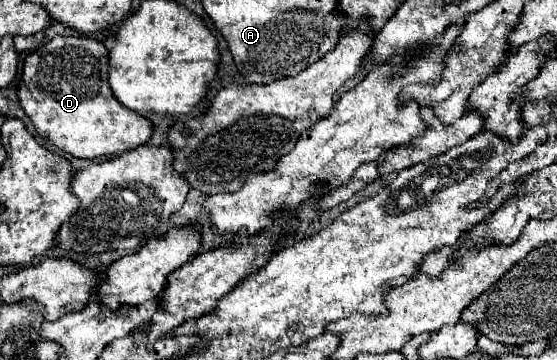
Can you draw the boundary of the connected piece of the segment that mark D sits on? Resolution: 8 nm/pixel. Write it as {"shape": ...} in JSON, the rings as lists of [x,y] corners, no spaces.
{"shape":[[[53,37],[39,51],[27,55],[23,65],[23,77],[17,85],[17,97],[23,111],[35,125],[39,137],[49,139],[61,151],[79,159],[97,159],[103,155],[121,155],[129,149],[145,145],[153,133],[151,121],[135,111],[125,111],[115,103],[111,89],[107,87],[107,49],[101,41],[89,37]]]}

